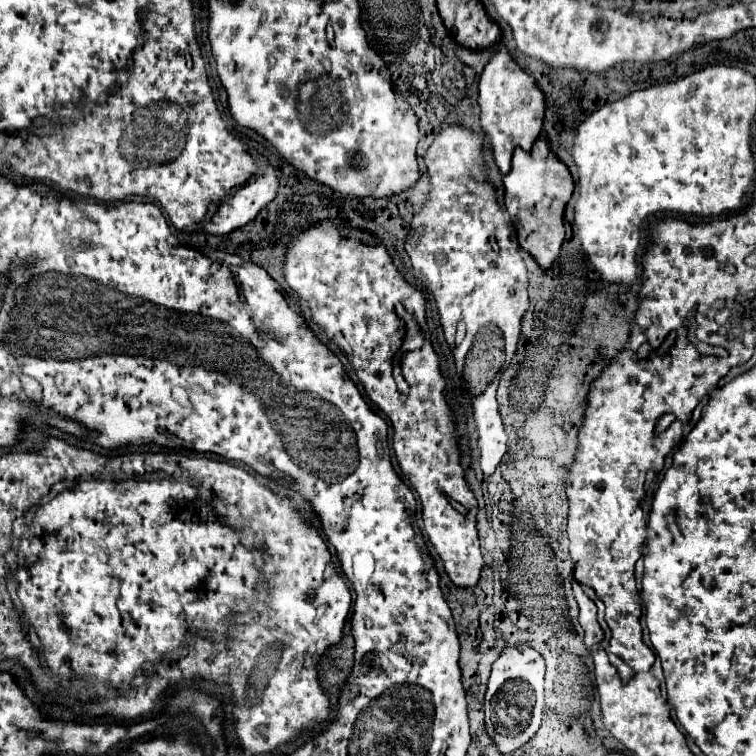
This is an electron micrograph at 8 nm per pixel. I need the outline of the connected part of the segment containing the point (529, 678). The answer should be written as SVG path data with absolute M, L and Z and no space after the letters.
M503 647L499 659L493 663L493 671L489 677L489 689L485 695L485 725L489 737L495 739L501 753L511 753L525 745L539 729L541 715L543 715L543 675L545 675L545 661L541 653L537 653L533 647Z

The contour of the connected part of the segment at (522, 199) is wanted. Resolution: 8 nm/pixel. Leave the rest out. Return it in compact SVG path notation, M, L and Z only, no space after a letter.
M545 133L537 137L529 153L523 149L515 149L511 171L505 175L503 183L505 183L505 205L515 223L519 245L525 251L529 251L543 269L547 269L557 259L565 237L563 213L567 201L571 199L575 183L567 165L551 151Z

